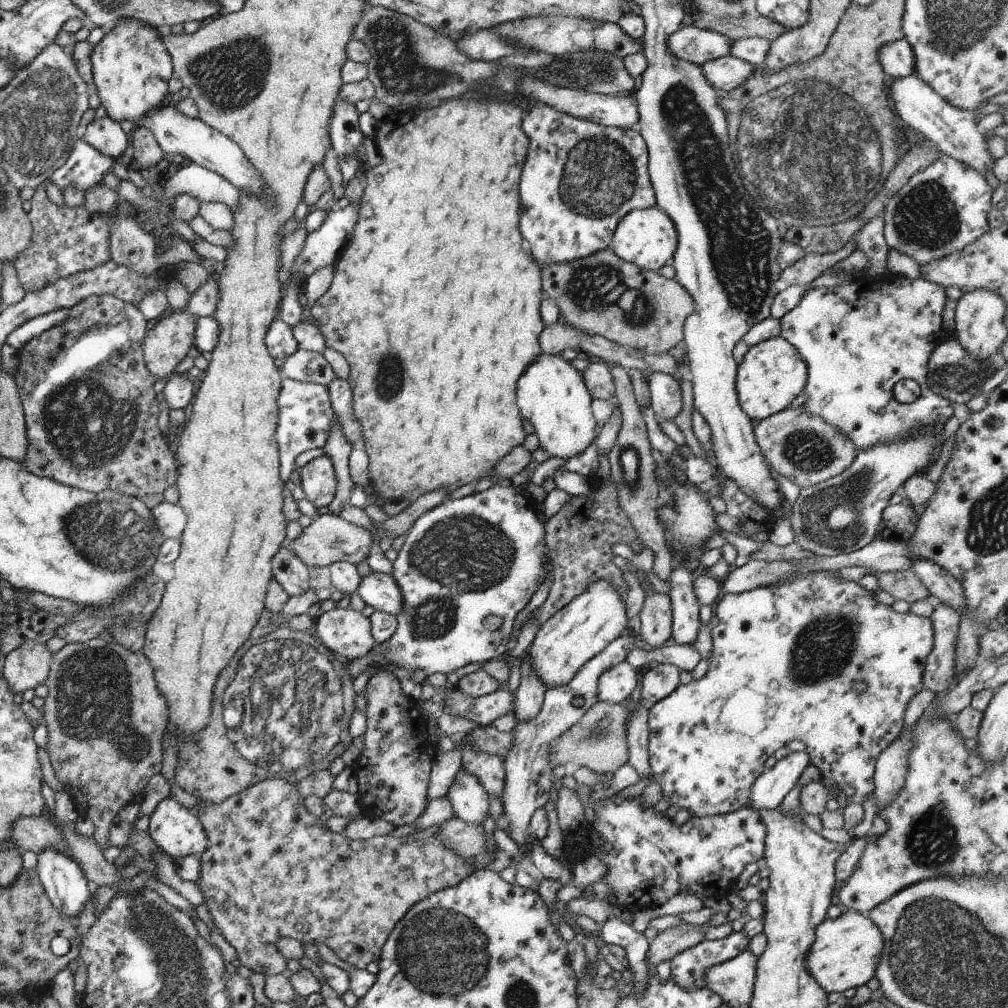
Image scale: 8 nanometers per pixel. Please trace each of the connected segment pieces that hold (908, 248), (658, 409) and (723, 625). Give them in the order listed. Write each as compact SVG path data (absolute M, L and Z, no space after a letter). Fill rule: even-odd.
M940 154L938 159L922 172L916 173L886 203L883 210L883 233L890 249L912 257L919 265L940 260L953 252L962 250L977 241L988 229L988 212L992 207L992 188L986 177L976 169L965 165L954 157Z
M651 373L647 376L651 407L657 418L670 420L680 414L682 410L681 383L672 375Z
M822 572L812 573L811 575L802 577L799 575L793 581L789 583L782 583L779 585L770 585L769 587L760 587L751 591L746 591L738 594L725 594L721 599L718 598L716 604L714 604L714 614L716 615L716 620L718 624L711 629L711 636L713 640L712 656L708 659L709 669L705 677L698 680L693 680L687 685L682 685L674 690L670 696L663 698L661 701L654 703L649 709L649 763L651 766L651 774L653 775L654 781L660 783L662 787L663 797L668 798L670 804L675 804L681 809L685 808L690 810L692 816L701 817L704 815L720 815L724 813L731 813L735 810L746 807L749 804L749 796L751 793L751 788L754 786L754 781L765 771L764 762L770 758L780 748L785 746L787 742L792 740L801 740L807 746L807 753L809 754L809 761L811 764L819 768L821 772L820 782L829 790L830 798L837 798L836 789L839 788L842 794L846 796L848 804L856 803L860 805L863 803L870 795L875 792L875 762L877 756L895 739L899 738L900 732L903 730L903 716L905 713L905 708L908 706L908 702L912 700L915 694L918 694L923 689L923 672L925 671L925 664L933 647L935 630L930 617L921 617L914 614L911 610L908 613L898 613L892 606L885 605L877 602L874 599L874 594L862 588L857 582L852 581L841 581L835 572ZM855 680L861 680L866 683L866 691L862 694L857 694L852 689L852 682Z

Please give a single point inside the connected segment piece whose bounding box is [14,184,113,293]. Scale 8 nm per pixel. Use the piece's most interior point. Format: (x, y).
(66, 240)

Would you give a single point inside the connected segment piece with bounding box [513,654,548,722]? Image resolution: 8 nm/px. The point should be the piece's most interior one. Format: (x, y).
(529, 696)

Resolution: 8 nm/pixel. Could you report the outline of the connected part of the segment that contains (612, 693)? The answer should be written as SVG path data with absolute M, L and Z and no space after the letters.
M627 660L605 670L597 680L598 698L618 704L630 698L638 686L638 670Z

